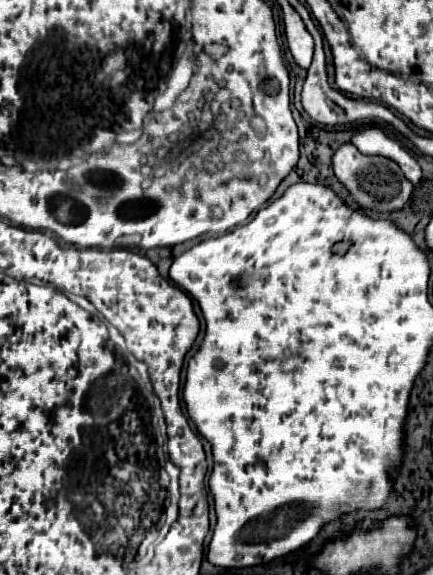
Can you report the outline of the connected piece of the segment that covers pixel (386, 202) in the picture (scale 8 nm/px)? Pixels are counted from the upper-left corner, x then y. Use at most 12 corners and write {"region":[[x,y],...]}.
{"region":[[352,144],[336,178],[360,208],[400,210],[412,194],[396,162]]}

